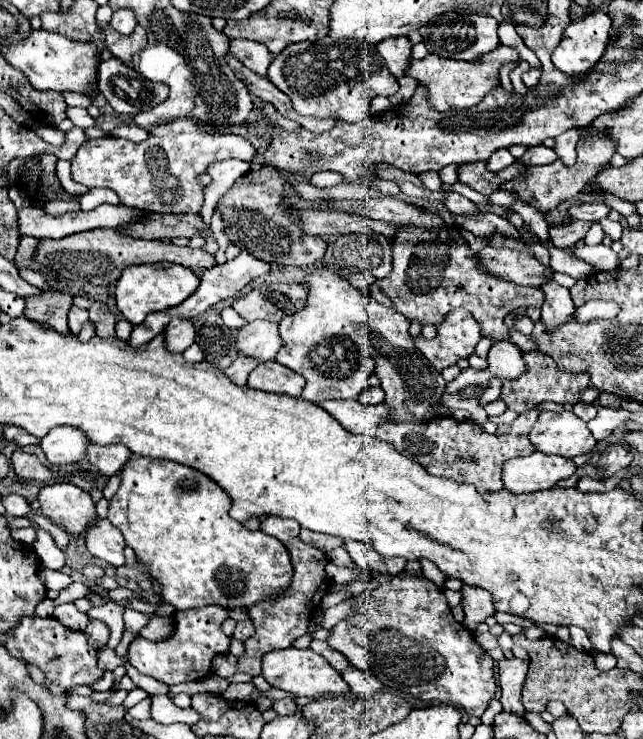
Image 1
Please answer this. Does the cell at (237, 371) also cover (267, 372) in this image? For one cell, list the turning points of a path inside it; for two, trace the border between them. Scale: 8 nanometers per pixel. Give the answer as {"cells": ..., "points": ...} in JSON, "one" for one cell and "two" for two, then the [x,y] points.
{"cells":"two","points":[[247,384],[249,375],[253,372],[253,369],[256,369],[262,362]]}

